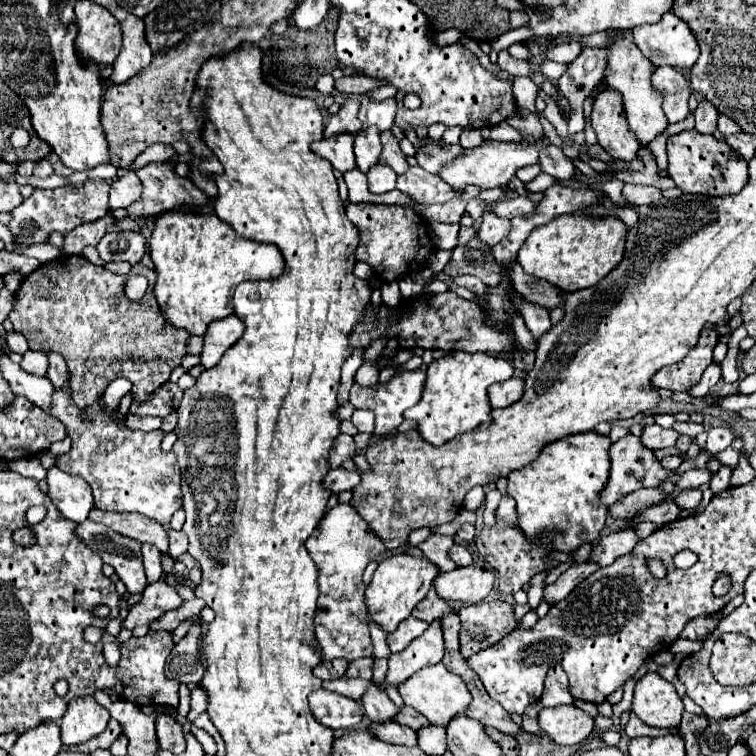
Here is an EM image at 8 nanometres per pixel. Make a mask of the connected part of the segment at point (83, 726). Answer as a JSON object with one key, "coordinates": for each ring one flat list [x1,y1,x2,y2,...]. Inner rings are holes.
{"coordinates":[[91,695,75,697,69,701,61,719,61,741,65,745,85,743,99,735,109,721,109,713]]}

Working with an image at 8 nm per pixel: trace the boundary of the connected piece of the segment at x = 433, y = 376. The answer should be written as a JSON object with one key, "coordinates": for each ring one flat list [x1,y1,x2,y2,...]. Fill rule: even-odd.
{"coordinates":[[457,351,453,357,435,359,427,369,427,381,421,401,407,409,403,417,417,423,417,433,427,443,439,447,455,435,467,433,475,429,479,423,487,423,491,419,487,387,499,381,507,381,511,375,513,365,507,359,489,353]]}

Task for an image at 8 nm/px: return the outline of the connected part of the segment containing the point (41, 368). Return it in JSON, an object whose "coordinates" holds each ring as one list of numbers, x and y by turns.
{"coordinates":[[27,351,23,355,21,367,31,375,45,377,45,373,47,373,47,353,43,353,43,351]]}

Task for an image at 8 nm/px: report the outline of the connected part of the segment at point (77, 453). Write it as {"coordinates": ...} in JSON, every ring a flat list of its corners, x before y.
{"coordinates":[[69,387,53,389,49,415,61,419,61,423,67,427,67,435,71,437,69,453,57,455,55,465,67,473,83,477,91,485,97,509,117,513,141,513,145,517,157,519,169,533,169,555,177,559,187,553,189,543,185,533,177,533,169,527,171,515,183,503,181,467,177,465,177,455,173,451,161,449,161,441,165,437,161,429,149,433,129,429,125,417,115,419,116,411,110,412,103,408,102,396,103,394,85,413,81,413,71,399]]}

